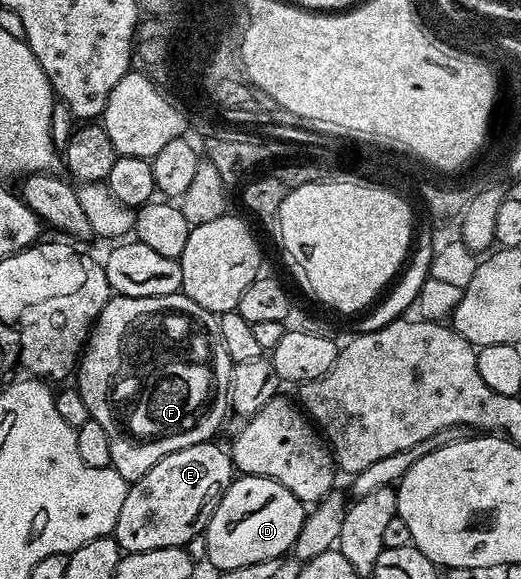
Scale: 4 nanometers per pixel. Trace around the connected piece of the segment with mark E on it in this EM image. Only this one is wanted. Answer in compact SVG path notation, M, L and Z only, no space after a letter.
M213 440L184 447L152 466L140 480L126 490L124 507L112 534L119 549L135 553L160 547L186 547L194 536L201 534L214 514L218 500L236 480L233 456Z

